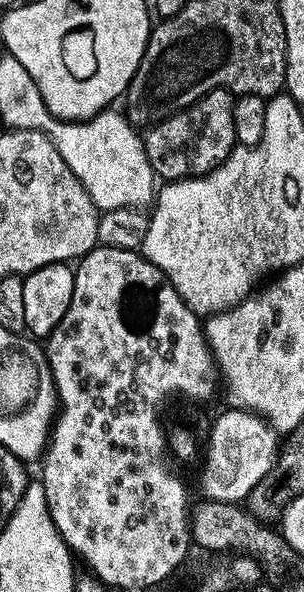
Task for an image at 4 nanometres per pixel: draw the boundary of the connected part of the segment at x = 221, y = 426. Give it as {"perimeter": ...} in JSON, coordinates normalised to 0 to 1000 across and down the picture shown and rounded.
{"perimeter":[[[750,688],[750,693],[697,718],[697,733],[678,738],[678,764],[668,767],[671,794],[658,799],[658,819],[671,824],[668,838],[688,846],[770,846],[799,848],[836,829],[836,816],[888,796],[888,789],[914,770],[914,752],[908,758],[911,726],[898,725],[852,698],[793,691],[786,688]]]}

